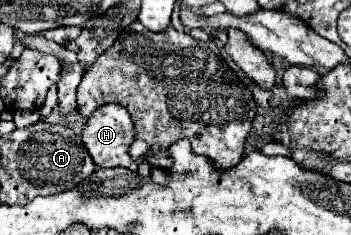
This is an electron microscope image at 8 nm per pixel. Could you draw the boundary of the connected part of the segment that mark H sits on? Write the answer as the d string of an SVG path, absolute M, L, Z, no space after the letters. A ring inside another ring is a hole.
M107 104L95 110L95 114L87 120L85 130L83 130L83 144L99 168L119 168L121 166L121 168L137 172L137 164L129 156L129 146L131 146L133 136L135 136L135 130L133 130L129 112L119 104Z

